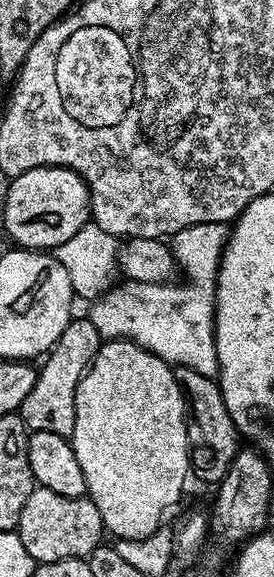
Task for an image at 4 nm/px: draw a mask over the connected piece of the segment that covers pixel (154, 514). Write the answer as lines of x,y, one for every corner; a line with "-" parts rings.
104,340
98,354
93,358
88,373
78,382
78,390
74,398
74,434
70,438
72,449
78,458
78,466
82,466
84,481
88,487
86,493
89,500
98,506
98,514
102,514
102,522
109,533
113,532
116,540
141,540
154,534
162,527
160,520
167,508
172,508
180,500
184,492
184,483
190,480
190,461
188,458
188,417
184,402
184,392
178,386
173,365
167,364
162,358
150,354
142,346
129,340

